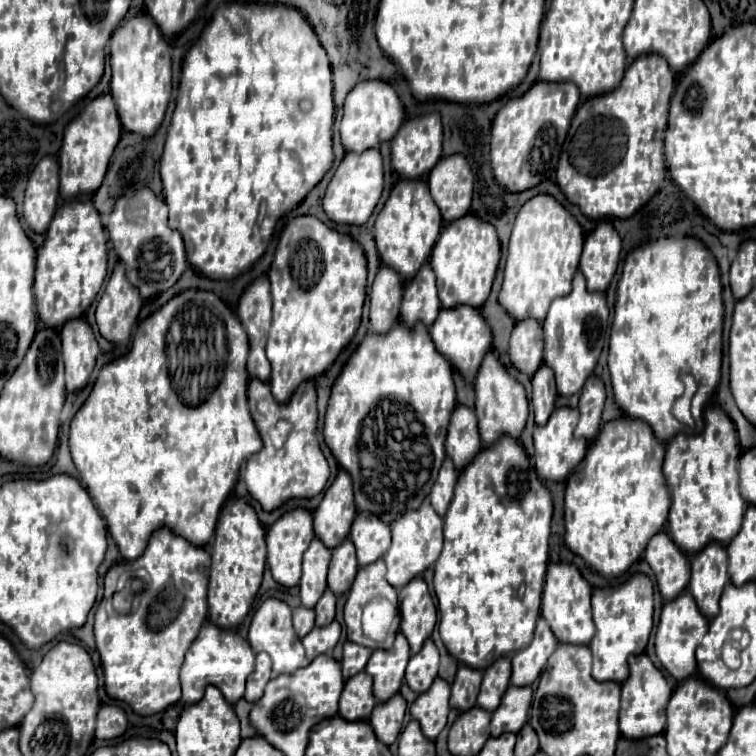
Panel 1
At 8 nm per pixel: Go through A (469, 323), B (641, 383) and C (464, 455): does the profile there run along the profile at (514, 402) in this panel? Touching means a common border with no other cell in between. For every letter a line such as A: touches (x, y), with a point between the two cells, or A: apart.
A: touches (480, 364)
B: apart
C: touches (477, 426)

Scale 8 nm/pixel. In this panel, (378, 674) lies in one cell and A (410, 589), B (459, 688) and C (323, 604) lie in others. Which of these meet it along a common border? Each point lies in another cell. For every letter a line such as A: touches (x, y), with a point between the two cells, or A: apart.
A: touches (406, 640)
B: apart
C: apart

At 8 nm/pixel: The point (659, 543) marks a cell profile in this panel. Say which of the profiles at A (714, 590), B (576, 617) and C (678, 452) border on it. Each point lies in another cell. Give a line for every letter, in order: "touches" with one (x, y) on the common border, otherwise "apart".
A: touches (689, 572)
B: apart
C: touches (676, 543)

